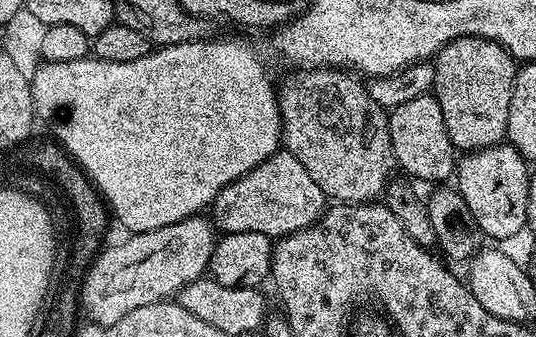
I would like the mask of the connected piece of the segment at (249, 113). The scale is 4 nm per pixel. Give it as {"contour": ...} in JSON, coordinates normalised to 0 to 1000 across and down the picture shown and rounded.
{"contour":[[[396,107],[369,125],[340,125],[321,136],[299,136],[284,145],[282,160],[241,187],[198,184],[175,166],[129,178],[127,184],[82,181],[80,199],[67,220],[56,223],[63,335],[80,350],[103,383],[101,407],[114,424],[118,445],[138,469],[157,504],[164,528],[177,543],[192,579],[205,632],[244,694],[269,694],[293,677],[308,677],[315,665],[330,665],[392,614],[401,588],[429,540],[457,522],[479,499],[496,469],[507,466],[524,433],[524,365],[521,356],[521,297],[517,255],[498,223],[483,160],[453,113],[407,113]]]}

